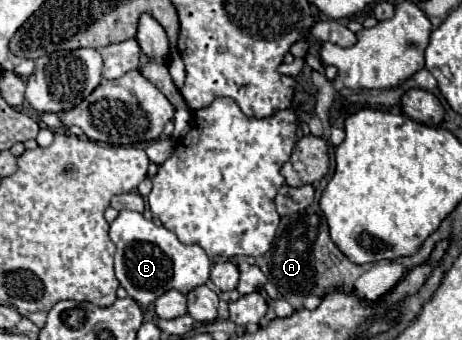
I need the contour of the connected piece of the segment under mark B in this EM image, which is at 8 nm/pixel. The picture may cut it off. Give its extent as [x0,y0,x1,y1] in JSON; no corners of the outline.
[110,211,210,305]

